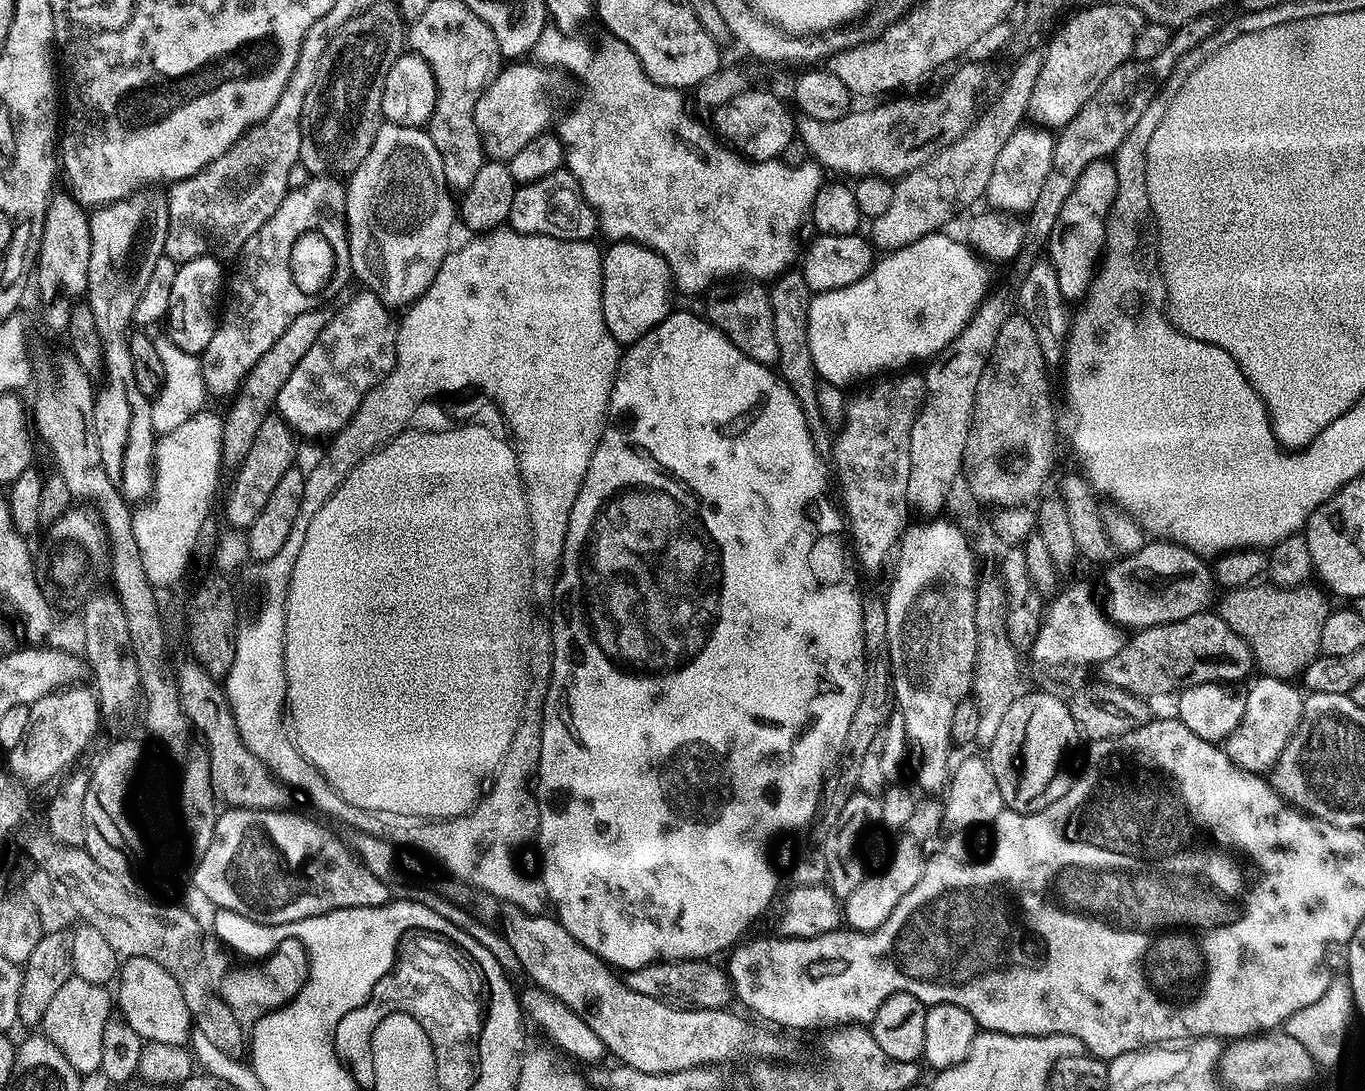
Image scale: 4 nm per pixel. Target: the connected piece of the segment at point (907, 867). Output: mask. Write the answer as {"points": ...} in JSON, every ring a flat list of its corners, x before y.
{"points":[[932,798,924,799,917,803,910,822,906,822,904,829,897,835,900,836,896,840,897,848,893,850,888,865,877,876,876,873,869,874,858,886,858,890,854,890,854,894,850,894,843,901,842,916,845,923,848,922,849,926,847,927,849,929,857,933,872,932,877,929,886,918,890,918,894,906,898,906,898,902,902,902,902,898,906,898,906,894,910,894,910,890,914,890,918,878,922,878,926,859,924,839,927,836,938,835,937,837,939,837,944,823,944,809,941,803,932,801,935,800]]}

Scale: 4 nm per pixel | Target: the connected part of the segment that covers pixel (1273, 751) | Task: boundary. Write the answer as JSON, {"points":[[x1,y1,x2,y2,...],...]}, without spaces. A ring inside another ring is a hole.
{"points":[[1261,675,1259,679,1253,679,1247,685,1246,714,1234,734,1228,736,1226,751,1228,757,1244,771,1268,774,1282,758,1282,752,1300,725,1304,714,1304,696,1299,687,1295,688,1295,683,1279,680,1276,676]]}

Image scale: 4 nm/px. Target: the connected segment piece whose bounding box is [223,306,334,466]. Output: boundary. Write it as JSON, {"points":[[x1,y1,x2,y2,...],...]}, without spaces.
{"points":[[321,306,306,310,306,314,298,314,298,318,294,318,294,322,290,322,290,326,282,330,282,338,278,338,278,342,274,342,274,346,270,346,270,350,266,350,266,354,262,354,262,358,258,358,256,365,248,372,247,378,231,401,233,404,228,416,223,417,223,450,227,465,230,463,231,466,239,466,246,458,246,454,250,454,254,434,258,434,262,422,266,422,266,418,273,411,278,390,286,386,286,378,290,378,294,366,302,362,306,350,310,350,310,346,318,342,318,334,322,334,322,330,326,330,326,326,332,321,334,312,330,309,331,307]]}

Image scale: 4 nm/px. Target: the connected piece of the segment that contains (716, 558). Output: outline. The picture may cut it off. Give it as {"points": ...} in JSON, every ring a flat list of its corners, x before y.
{"points":[[672,310,672,311,669,311,669,313,668,313,668,317,666,317,666,319,665,319,665,320,663,320,663,322,662,322,662,323,660,323,660,324,659,324,659,325,658,325,658,326,654,326,654,327,653,327,653,328,652,328,652,329,650,329,650,331,648,331,648,332,647,332,647,333,646,333,646,334,645,334,645,336,643,336,643,337,642,337,642,338,638,338,638,342,634,342,634,343,633,343,633,344,630,344,630,345,627,345,627,347,625,347,625,348,624,348,624,349,623,349,623,352,622,352,622,355,621,355,621,358,620,358,620,364,619,364,619,365,618,365,618,366,617,366,617,367,616,367,616,377,615,377,615,378,614,378,614,386,613,386,613,387,612,387,612,393,611,393,611,394,610,394,610,402,609,402,609,403,608,403,608,418,607,418,607,423,608,423,608,425,607,425,607,427,605,427,605,429,604,429,604,433,603,433,603,434,602,434,602,438,601,438,601,439,600,439,600,441,599,441,599,442,598,442,598,446,597,446,597,447,596,447,596,449,595,449,595,450,594,450,594,454,593,454,593,455,592,455,592,457,591,457,591,458,590,458,590,466,589,466,589,467,588,467,588,469,587,469,587,470,586,470,586,478,585,478,585,479,584,479,584,481,583,481,583,482,582,482,582,490,578,490,578,498,574,498,574,510,572,510,572,511,571,511,571,512,570,512,570,522,569,522,569,523,568,523,568,529,567,529,567,530,566,530,566,546,565,546,565,547,564,547,564,553,563,553,563,554,562,554,562,562,561,562,561,563,560,563,560,577,559,577,559,578,558,578,558,579,557,579,557,580,556,580,556,591,555,591,555,593,554,593,554,605,555,605,555,604,556,604,556,609,555,609,555,608,554,608,554,607,553,607,553,608,552,608,552,609,551,609,551,612,550,612,550,615,551,615,551,618,552,618,552,680,551,680,551,682,550,682,550,683,549,683,549,686,548,686,548,692,547,692,547,694,545,694,545,696,544,696,544,715,543,715,543,720,542,720,542,722,541,722,541,756,540,756,540,767,539,767,539,769,538,769,538,779,537,779,537,780,536,780,536,781,535,781,535,784,534,784,534,795,535,795,535,797,536,797,536,802,537,802,537,804,539,804,539,805,540,805,540,831,539,831,539,833,538,833,538,847,539,847,539,846,540,846,540,860,541,860,541,862,542,862,542,863,544,863,544,872,543,872,543,871,542,871,542,883,543,883,543,885,544,885,544,891,545,891,545,893,546,893,546,896,547,896,547,899,548,899,548,900,549,900,549,901,551,901,551,903,552,903,552,900,553,900,553,902,554,902,554,903,556,903,556,912,557,912,557,913,556,913,556,912,555,912,555,915,556,915,556,916,557,916,557,917,558,917,558,919,559,919,559,922,560,922,560,924,561,924,561,925,562,925,562,926,563,926,563,927,564,927,564,929,566,929,566,930,567,930,567,931,568,931,568,933,569,933,569,934,571,934,571,936,572,936,572,937,573,937,573,938,574,938,574,939,576,939,576,940,577,940,577,941,578,941,578,942,582,942,582,946,586,946,586,947,587,947,587,948,589,948,589,949,590,949,590,951,592,951,592,952,595,952,595,953,596,953,596,955,597,955,597,956,599,956,599,957,600,957,600,959,601,959,601,960,603,960,603,961,604,961,604,963,605,963,605,964,607,964,607,965,609,965,609,966,613,966,613,967,614,967,614,968,615,968,615,969,618,969,618,970,631,970,631,969,633,969,633,968,641,968,641,967,642,967,642,966,646,966,646,965,647,965,647,964,654,964,654,963,657,963,657,962,659,962,659,961,661,961,661,960,703,960,703,959,705,959,705,958,712,958,712,957,714,957,714,956,712,956,712,955,714,955,714,954,715,954,715,952,720,952,720,951,722,951,722,952,721,952,721,953,723,953,723,952,724,952,724,951,725,951,725,950,728,950,728,949,731,949,731,948,732,948,732,947,733,947,733,945,735,945,735,944,736,944,736,943,737,943,737,941,739,941,739,940,740,940,740,939,741,939,741,937,743,937,743,936,744,936,744,935,745,935,745,933,744,933,744,934,743,934,743,932,744,932,744,931,746,931,746,930,747,930,747,928,748,928,748,927,750,927,750,926,751,926,751,924,752,924,752,923,754,923,754,922,755,922,755,920,756,920,756,919,758,919,758,918,759,918,759,916,760,916,760,915,762,915,762,914,763,914,763,912,764,912,764,911,766,911,766,910,767,910,767,908,768,908,768,907,770,907,770,906,771,906,771,904,772,904,772,899,774,899,774,900,773,900,773,904,774,904,774,901,775,901,775,900,776,900,776,899,777,899,777,896,776,896,776,872,775,872,775,870,774,870,774,869,772,869,772,864,771,864,771,862,770,862,770,861,768,861,768,856,767,856,767,852,768,852,768,843,770,843,770,842,771,842,771,840,772,840,772,839,774,839,774,838,775,838,775,836,776,836,776,835,778,835,778,834,779,834,779,832,792,832,792,831,794,831,794,830,795,830,795,828,800,828,800,827,802,827,802,826,803,826,803,824,804,824,804,826,803,826,803,828,804,828,804,827,805,827,805,826,808,826,808,825,811,825,811,824,812,824,812,823,813,823,813,821,815,821,815,820,816,820,816,819,817,819,817,816,818,816,818,809,819,809,819,808,820,808,820,807,821,807,821,801,822,801,822,797,823,797,823,796,824,796,824,794,825,794,825,792,826,792,826,783,825,783,825,784,824,784,824,775,826,775,826,774,827,774,827,772,828,772,828,771,830,771,830,770,831,770,831,768,832,768,832,771,833,771,833,768,834,768,834,765,835,765,835,764,836,764,836,763,837,763,837,761,839,761,839,758,840,758,840,755,841,755,841,754,842,754,842,753,844,753,844,743,845,743,845,742,846,742,846,734,850,734,850,722,854,722,854,710,858,710,858,698,862,698,862,686,863,686,863,685,864,685,864,643,863,643,863,642,862,642,862,606,861,606,861,605,860,605,860,598,861,598,861,593,860,593,860,592,859,592,859,591,857,591,857,592,856,592,856,576,855,576,855,574,854,574,854,573,852,573,852,572,851,572,851,570,850,570,850,569,848,569,848,556,847,556,847,554,846,554,846,553,844,553,844,540,843,540,843,538,842,538,842,537,840,537,840,518,841,518,841,520,842,520,842,512,841,512,841,509,840,509,840,508,839,508,839,507,837,507,837,508,838,508,838,509,836,509,836,508,835,508,835,506,834,506,834,505,832,505,832,500,831,500,831,498,830,498,830,497,828,497,828,470,829,470,829,474,830,474,830,468,829,468,829,465,828,465,828,468,827,468,827,466,826,466,826,465,824,465,824,460,825,460,825,457,824,457,824,456,823,456,823,455,821,455,821,453,819,453,819,452,817,452,817,451,816,451,816,447,815,447,815,446,814,446,814,442,813,442,813,441,812,441,812,439,811,439,811,438,810,438,810,430,809,430,809,429,808,429,808,427,807,427,807,426,806,426,806,418,805,418,805,417,804,417,804,415,803,415,803,414,802,414,802,410,801,410,801,409,800,409,800,403,799,403,799,402,798,402,798,398,794,398,794,394,793,394,793,393,792,393,792,391,790,391,790,389,788,389,788,387,786,387,786,386,785,386,785,385,784,385,784,382,783,382,783,380,781,380,781,379,780,379,780,377,779,377,779,375,777,375,777,373,776,373,776,372,775,372,775,371,773,371,773,369,772,369,772,368,771,368,771,367,769,367,769,365,767,365,767,364,759,364,759,363,758,363,758,362,754,362,754,358,750,358,750,357,749,357,749,356,747,356,747,355,746,355,746,354,742,354,742,350,738,350,738,346,734,346,734,342,730,342,730,338,726,338,726,334,722,334,722,333,721,333,721,332,719,332,719,330,717,330,717,328,715,328,715,327,714,327,714,326,713,326,713,325,712,325,712,323,711,323,711,322,709,322,709,321,708,321,708,319,706,319,706,318,705,318,705,317,704,317,704,316,703,316,703,315,700,315,700,314,697,314,697,316,695,316,695,314,694,314,694,313,692,313,692,312,676,312,676,310]]}

